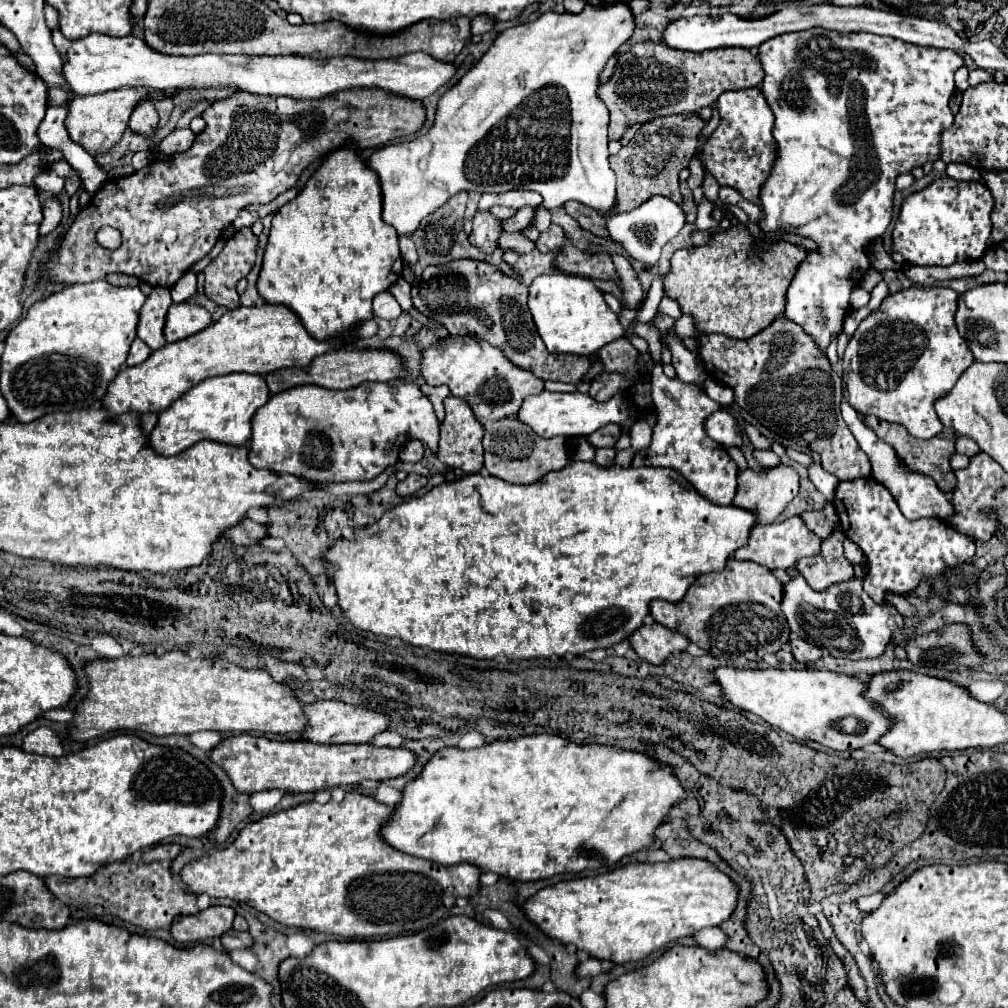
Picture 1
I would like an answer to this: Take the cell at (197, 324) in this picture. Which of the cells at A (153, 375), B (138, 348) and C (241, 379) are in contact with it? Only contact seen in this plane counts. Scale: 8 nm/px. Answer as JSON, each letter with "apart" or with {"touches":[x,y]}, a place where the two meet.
{"A":{"touches":[190,335]},"B":"apart","C":"apart"}

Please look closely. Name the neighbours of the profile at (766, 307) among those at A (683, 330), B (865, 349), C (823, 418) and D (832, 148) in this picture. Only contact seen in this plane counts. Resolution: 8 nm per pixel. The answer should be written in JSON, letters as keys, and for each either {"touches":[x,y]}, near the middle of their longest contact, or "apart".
{"A":{"touches":[694,323]},"B":"apart","C":{"touches":[739,338]},"D":{"touches":[791,280]}}

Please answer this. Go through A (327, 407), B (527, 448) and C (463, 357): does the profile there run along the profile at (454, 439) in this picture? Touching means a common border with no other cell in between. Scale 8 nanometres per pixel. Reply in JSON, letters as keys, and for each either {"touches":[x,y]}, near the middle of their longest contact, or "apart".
{"A":{"touches":[438,438]},"B":{"touches":[482,445]},"C":{"touches":[469,407]}}

